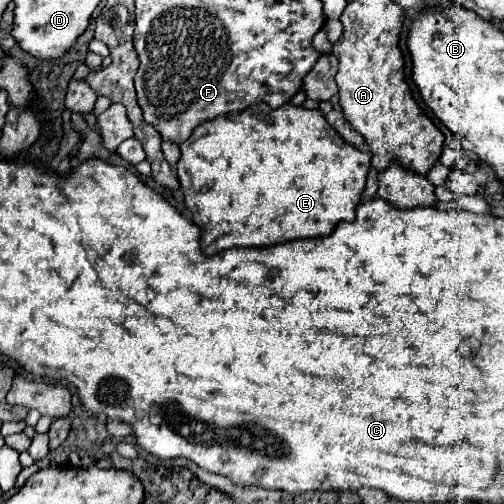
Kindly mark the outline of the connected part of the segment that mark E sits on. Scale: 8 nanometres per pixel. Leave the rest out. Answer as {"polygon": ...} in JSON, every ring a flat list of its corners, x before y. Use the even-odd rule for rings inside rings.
{"polygon":[[254,104,254,108,248,108,246,112,218,116,194,130,180,146,182,158,176,172,186,208,192,212,192,222,202,228,200,248,206,256,234,246,258,248,286,240,328,236,338,222,356,218,356,206,360,204,366,186,372,156,370,152,360,152,352,144,346,144,330,126,328,140,322,140,326,126,328,124,318,110,286,104,274,112,266,108,266,104]]}

